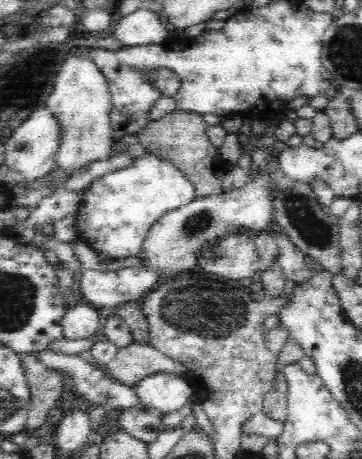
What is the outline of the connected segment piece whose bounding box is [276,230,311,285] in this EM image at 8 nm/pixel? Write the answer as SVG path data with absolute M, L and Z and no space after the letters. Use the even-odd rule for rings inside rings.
M282 230L276 234L279 249L277 260L284 272L284 277L296 285L307 283L311 278L311 270L304 263L306 255L290 242L288 236L282 233Z

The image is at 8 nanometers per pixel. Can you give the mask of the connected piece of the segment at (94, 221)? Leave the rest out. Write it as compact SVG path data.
M146 151L128 167L98 177L86 189L76 216L75 234L106 261L136 257L154 222L196 198L194 185L175 164Z

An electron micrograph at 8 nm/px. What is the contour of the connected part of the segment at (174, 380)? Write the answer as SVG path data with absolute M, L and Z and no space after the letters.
M167 372L146 376L134 386L134 391L146 411L158 417L180 410L193 394L193 388L182 375Z

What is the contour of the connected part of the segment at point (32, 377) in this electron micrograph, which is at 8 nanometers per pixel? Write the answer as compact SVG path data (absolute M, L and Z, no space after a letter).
M30 353L18 354L21 357L22 366L25 368L28 388L30 389L30 406L26 414L24 432L32 436L27 430L38 430L50 410L56 406L56 402L62 396L64 381L58 371L46 368L46 365Z

